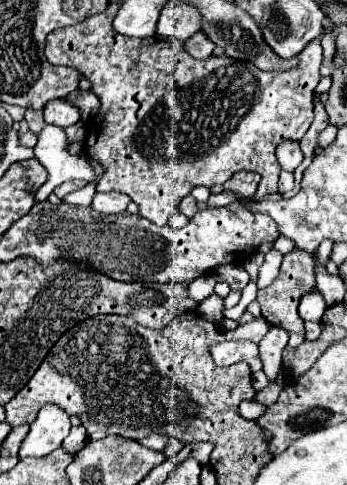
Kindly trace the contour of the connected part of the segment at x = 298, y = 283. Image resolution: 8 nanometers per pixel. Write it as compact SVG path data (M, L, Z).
M294 249L294 251L286 253L284 255L284 261L282 261L282 267L280 267L280 277L272 285L268 285L266 289L260 289L258 291L258 297L256 297L256 301L262 307L262 317L270 325L288 331L288 335L290 335L288 345L290 347L298 347L300 343L304 343L304 321L298 314L298 303L300 303L300 299L306 293L316 291L314 267L312 265L314 265L312 263L312 255L308 255L306 251Z

